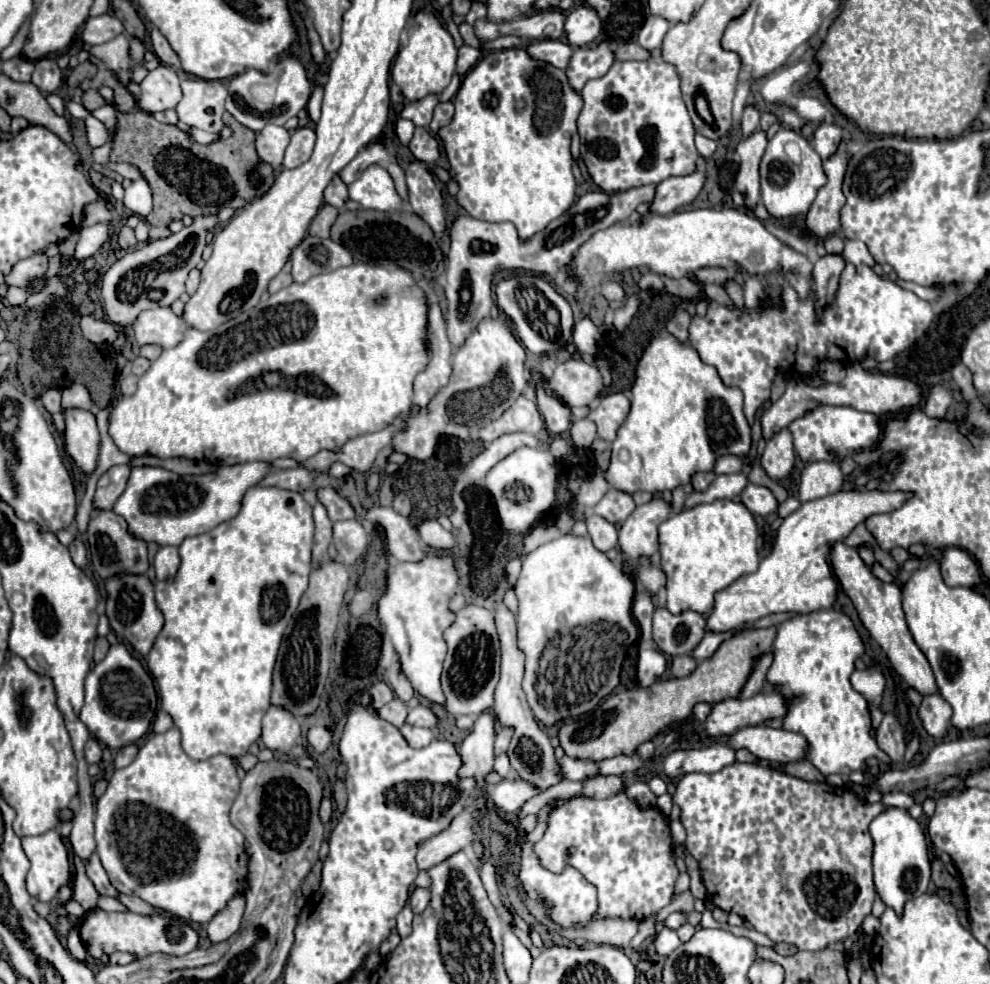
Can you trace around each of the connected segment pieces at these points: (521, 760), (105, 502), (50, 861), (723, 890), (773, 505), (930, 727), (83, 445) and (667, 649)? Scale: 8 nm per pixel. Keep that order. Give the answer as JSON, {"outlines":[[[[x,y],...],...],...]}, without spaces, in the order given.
{"outlines":[[[[497,604],[493,616],[495,616],[495,624],[497,624],[497,634],[501,640],[501,680],[495,690],[493,714],[497,716],[497,720],[503,726],[515,726],[515,734],[513,734],[509,750],[507,750],[515,772],[519,776],[523,776],[523,780],[535,780],[535,784],[539,784],[539,788],[549,788],[559,782],[559,780],[555,780],[555,756],[553,756],[553,746],[549,742],[549,736],[537,726],[537,720],[525,700],[525,692],[521,686],[525,656],[523,656],[521,648],[517,646],[517,620],[515,620],[515,614],[505,604]]],[[[113,466],[113,468],[109,468],[97,482],[97,492],[95,492],[93,506],[97,506],[97,508],[113,508],[115,502],[119,500],[119,496],[127,488],[129,474],[131,474],[129,466]]],[[[51,830],[39,836],[27,836],[23,838],[23,850],[31,862],[27,892],[41,902],[51,902],[59,894],[59,888],[71,880],[69,856],[59,832]]],[[[735,762],[715,774],[687,774],[677,782],[677,790],[673,794],[673,802],[681,808],[681,824],[687,830],[687,848],[691,856],[699,862],[703,884],[707,888],[707,900],[713,902],[717,908],[725,912],[739,914],[743,920],[751,922],[753,928],[765,936],[769,936],[773,942],[787,942],[797,946],[799,950],[823,950],[829,944],[843,942],[851,936],[855,936],[861,928],[861,922],[867,914],[871,914],[873,900],[877,896],[875,884],[873,884],[873,868],[871,868],[871,850],[873,840],[869,836],[869,822],[885,808],[883,804],[875,802],[869,804],[867,800],[855,796],[851,788],[831,788],[831,784],[819,784],[819,782],[805,782],[795,776],[789,776],[785,772],[777,772],[759,764],[741,764]]],[[[747,484],[747,488],[741,492],[741,502],[747,504],[747,508],[759,516],[767,516],[771,512],[777,512],[779,508],[779,502],[773,492],[757,484]]],[[[931,694],[923,698],[923,704],[919,708],[919,718],[923,720],[925,730],[933,738],[945,738],[951,726],[951,712],[953,712],[951,706],[939,694]]],[[[69,408],[65,416],[65,448],[83,472],[93,472],[99,458],[99,430],[95,416],[83,408]]],[[[659,606],[653,614],[653,638],[655,642],[661,642],[661,652],[667,656],[675,656],[675,654],[683,656],[693,652],[693,648],[701,642],[703,634],[705,634],[705,618],[697,612],[685,610],[675,616],[665,606]]]]}

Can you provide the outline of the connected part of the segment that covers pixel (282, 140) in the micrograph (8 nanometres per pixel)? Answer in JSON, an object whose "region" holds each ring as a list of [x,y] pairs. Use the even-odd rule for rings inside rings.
{"region":[[[267,124],[267,128],[263,128],[257,134],[257,142],[255,142],[257,154],[259,154],[261,162],[271,164],[271,168],[275,172],[281,168],[287,146],[289,146],[289,132],[283,126]]]}

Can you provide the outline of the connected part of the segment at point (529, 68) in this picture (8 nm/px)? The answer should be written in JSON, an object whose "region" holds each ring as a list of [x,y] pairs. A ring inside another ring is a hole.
{"region":[[[507,48],[507,50],[495,50],[495,52],[489,52],[487,56],[483,56],[461,80],[461,88],[459,92],[453,96],[453,104],[455,104],[455,114],[451,118],[449,124],[441,126],[439,132],[437,132],[437,138],[443,142],[445,146],[445,154],[447,154],[447,160],[449,160],[449,166],[451,166],[451,174],[453,178],[457,180],[459,184],[459,192],[457,192],[457,202],[459,206],[463,206],[467,210],[469,216],[473,218],[479,218],[479,220],[491,220],[491,222],[513,222],[517,232],[519,232],[519,238],[521,240],[527,240],[529,236],[533,236],[535,232],[541,232],[551,220],[559,218],[563,212],[567,212],[567,208],[573,204],[575,200],[575,178],[573,178],[573,162],[571,162],[571,152],[569,152],[569,146],[571,146],[571,138],[573,134],[577,132],[577,116],[583,108],[583,98],[581,98],[581,92],[573,90],[569,80],[567,80],[567,74],[565,70],[559,70],[543,60],[537,60],[533,58],[525,48]]]}

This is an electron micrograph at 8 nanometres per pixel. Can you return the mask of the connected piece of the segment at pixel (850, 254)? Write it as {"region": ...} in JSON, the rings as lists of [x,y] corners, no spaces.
{"region":[[[845,238],[843,256],[845,256],[847,262],[853,262],[857,268],[863,266],[863,264],[867,264],[867,266],[873,266],[875,264],[873,256],[869,254],[867,246],[861,240],[849,240],[849,238]]]}

